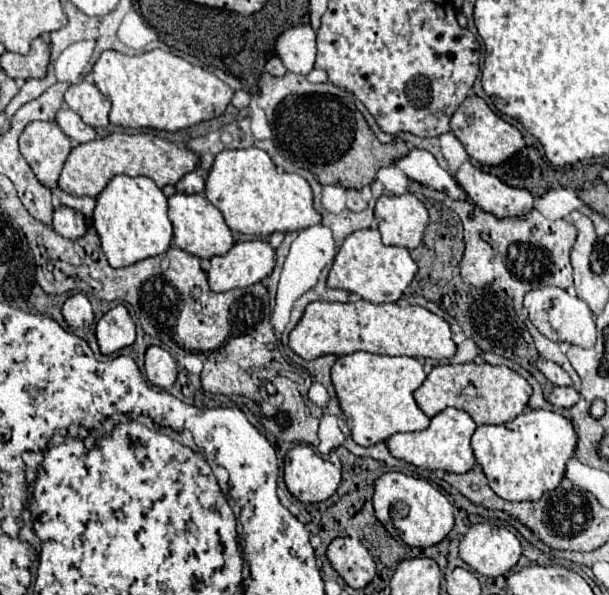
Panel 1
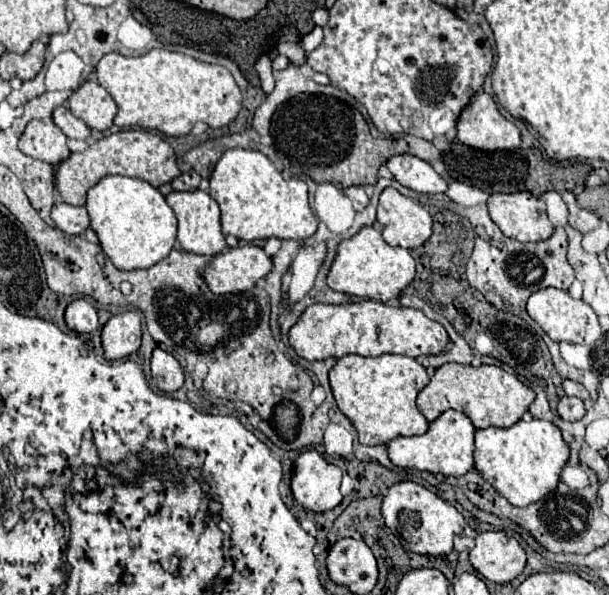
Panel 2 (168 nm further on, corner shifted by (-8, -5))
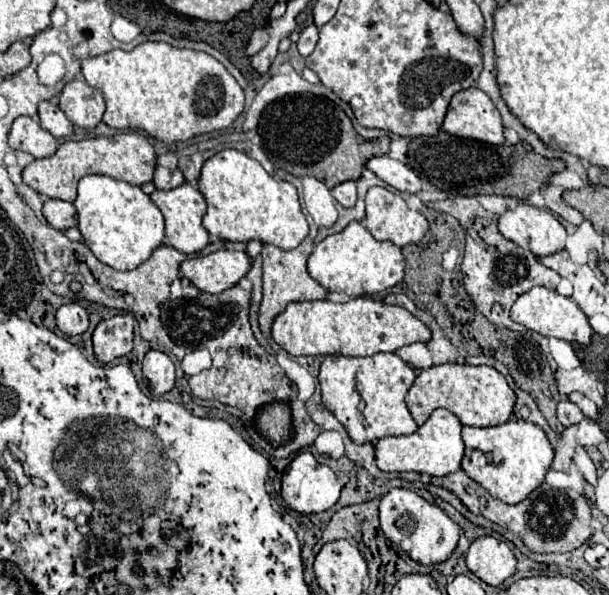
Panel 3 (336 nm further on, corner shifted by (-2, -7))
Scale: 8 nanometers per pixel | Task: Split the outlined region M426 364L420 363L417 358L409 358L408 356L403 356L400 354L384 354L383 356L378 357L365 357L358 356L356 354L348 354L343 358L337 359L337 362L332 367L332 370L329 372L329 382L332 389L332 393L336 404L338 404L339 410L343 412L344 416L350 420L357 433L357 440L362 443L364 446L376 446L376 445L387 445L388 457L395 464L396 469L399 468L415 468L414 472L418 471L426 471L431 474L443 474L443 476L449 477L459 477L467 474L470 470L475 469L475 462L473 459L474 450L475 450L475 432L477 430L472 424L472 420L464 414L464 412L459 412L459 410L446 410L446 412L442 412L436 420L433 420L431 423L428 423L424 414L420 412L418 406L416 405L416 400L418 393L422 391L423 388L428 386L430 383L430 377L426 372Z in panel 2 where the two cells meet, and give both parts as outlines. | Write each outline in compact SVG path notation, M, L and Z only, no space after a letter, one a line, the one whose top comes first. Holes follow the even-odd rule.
M348 354L343 358L337 359L337 362L332 367L332 370L329 372L329 382L332 389L332 393L336 404L338 404L339 410L343 412L344 416L350 420L354 428L356 429L357 433L357 440L362 443L364 446L376 446L376 445L388 445L394 438L398 438L400 436L416 436L425 434L428 431L429 423L426 420L424 414L420 412L418 406L416 405L416 400L418 393L422 391L423 388L428 386L430 383L430 377L426 372L426 364L420 363L417 358L409 358L408 356L403 356L400 354L384 354L383 356L378 357L365 357L365 356L358 356L356 354Z
M446 410L436 420L429 423L425 434L400 436L387 445L388 457L399 468L415 468L414 472L426 471L431 474L459 477L475 469L473 459L475 450L475 432L477 428L472 420L459 410Z

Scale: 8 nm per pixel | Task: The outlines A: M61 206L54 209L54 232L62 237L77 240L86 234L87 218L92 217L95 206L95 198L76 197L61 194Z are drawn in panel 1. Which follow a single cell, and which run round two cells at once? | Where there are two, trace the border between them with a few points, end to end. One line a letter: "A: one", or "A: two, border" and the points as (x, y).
A: two, border (61, 206), (76, 208), (86, 218)

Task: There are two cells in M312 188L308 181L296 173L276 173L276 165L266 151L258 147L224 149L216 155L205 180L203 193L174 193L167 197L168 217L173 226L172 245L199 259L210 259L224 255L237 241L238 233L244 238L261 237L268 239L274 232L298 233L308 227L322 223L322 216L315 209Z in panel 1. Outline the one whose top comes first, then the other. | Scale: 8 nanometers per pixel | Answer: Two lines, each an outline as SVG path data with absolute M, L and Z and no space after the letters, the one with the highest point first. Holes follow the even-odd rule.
M258 147L220 151L209 169L203 194L220 210L233 235L244 233L244 238L268 239L274 232L298 233L322 223L308 181L296 173L276 173L268 153Z
M174 193L167 197L168 217L173 226L172 245L190 253L199 259L210 259L215 255L224 255L237 241L216 206L212 205L203 193Z

